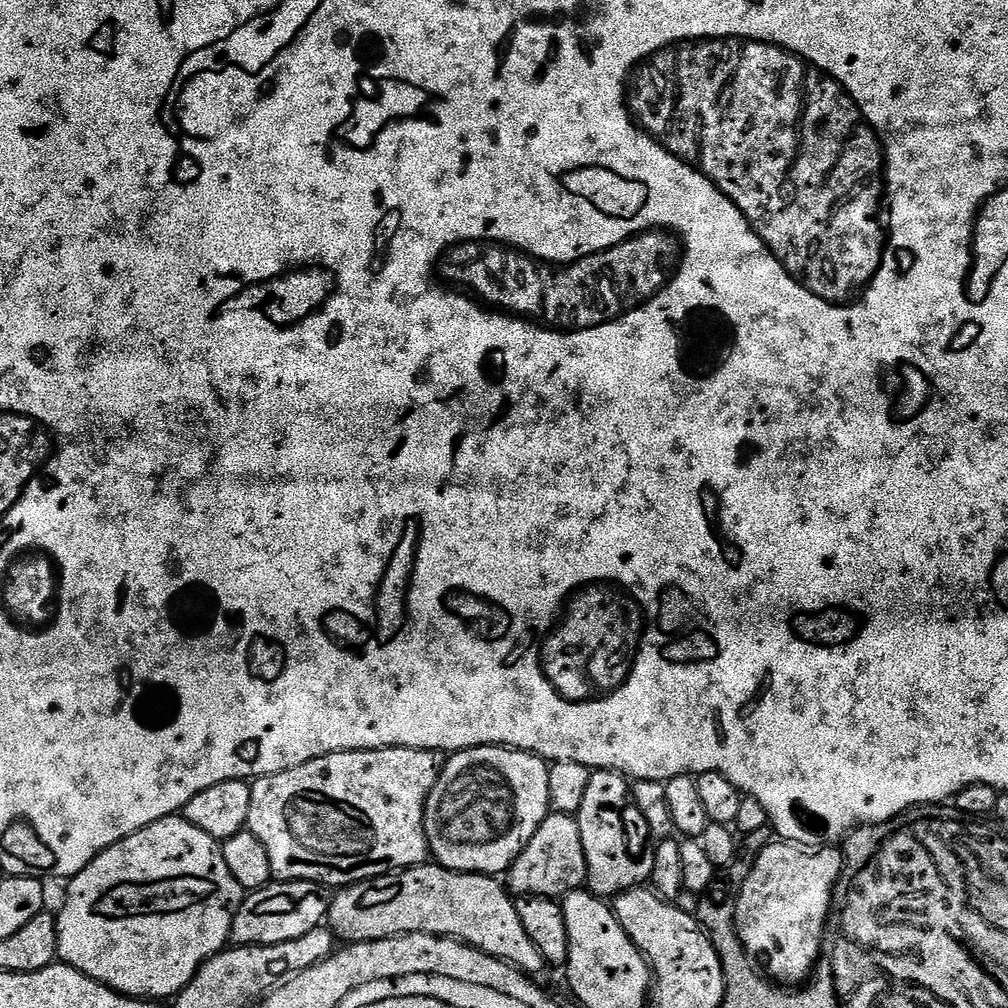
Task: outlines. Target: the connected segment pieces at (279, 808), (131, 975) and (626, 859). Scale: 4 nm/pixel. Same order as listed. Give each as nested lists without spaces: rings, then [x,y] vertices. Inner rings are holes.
[[[375,748],[374,750],[366,750],[365,752],[335,752],[334,754],[326,754],[322,758],[314,758],[310,762],[306,762],[302,766],[294,766],[285,772],[279,772],[273,776],[262,776],[253,781],[252,793],[250,794],[250,814],[248,815],[247,831],[254,834],[254,838],[258,838],[258,842],[262,842],[262,846],[266,846],[266,854],[270,854],[270,866],[272,867],[273,877],[277,881],[286,880],[305,880],[306,882],[314,882],[315,884],[323,884],[332,890],[339,890],[348,887],[350,884],[361,884],[363,880],[373,880],[379,876],[387,876],[389,872],[398,872],[406,868],[415,868],[429,859],[428,839],[426,838],[426,830],[424,829],[424,807],[428,801],[428,795],[438,782],[438,778],[444,770],[445,753],[431,752],[430,750],[422,750],[421,748]]]
[[[180,814],[162,818],[142,830],[130,834],[125,840],[120,840],[114,846],[110,846],[102,854],[95,856],[77,876],[73,876],[71,880],[67,881],[66,888],[68,888],[68,893],[64,896],[64,905],[61,906],[60,912],[58,911],[56,916],[59,959],[74,970],[94,978],[99,984],[114,989],[115,992],[153,1002],[164,1000],[167,996],[169,998],[179,996],[181,990],[194,979],[198,969],[211,956],[217,956],[218,953],[229,947],[236,915],[246,899],[245,888],[240,885],[238,878],[234,878],[234,874],[230,874],[230,866],[226,866],[223,847],[213,836],[198,830],[198,826],[194,826]]]
[[[593,771],[586,798],[574,813],[578,830],[582,834],[582,850],[588,867],[587,891],[601,898],[615,898],[621,892],[641,887],[652,875],[652,861],[635,860],[628,853],[628,840],[624,837],[624,816],[620,811],[630,804],[630,784],[618,772]]]

